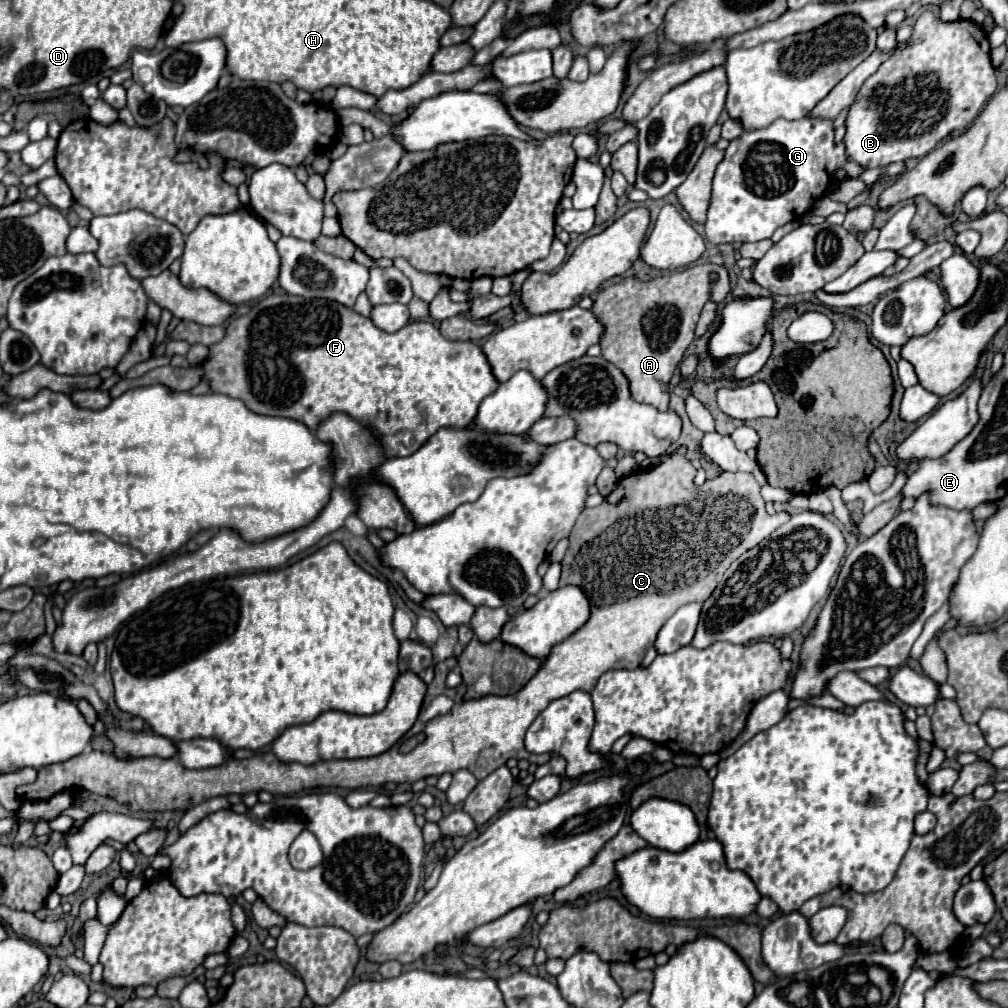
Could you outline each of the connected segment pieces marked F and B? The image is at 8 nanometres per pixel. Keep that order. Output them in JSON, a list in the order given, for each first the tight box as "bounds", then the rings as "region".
[{"bounds":[203,294,499,458],"region":[[[269,294],[265,296],[259,304],[255,304],[251,308],[249,314],[235,318],[229,326],[227,326],[227,334],[221,342],[209,346],[209,356],[203,362],[205,366],[205,382],[211,384],[211,390],[217,394],[225,394],[231,398],[239,398],[245,402],[245,406],[257,414],[265,414],[265,416],[285,416],[285,418],[293,418],[303,422],[305,426],[309,426],[311,430],[315,430],[319,426],[319,420],[325,420],[331,412],[347,412],[351,418],[359,420],[363,426],[373,426],[377,428],[377,432],[381,434],[381,446],[387,454],[387,458],[397,458],[397,456],[411,456],[413,452],[417,452],[439,428],[465,428],[469,426],[479,410],[479,404],[483,402],[485,396],[493,394],[499,388],[497,378],[493,376],[491,364],[487,360],[487,356],[483,354],[483,350],[467,340],[467,342],[453,342],[441,336],[441,332],[431,324],[431,322],[409,322],[407,326],[403,326],[399,332],[383,332],[379,330],[369,318],[357,314],[355,310],[333,302],[333,300],[321,300],[321,298],[299,298],[299,296],[291,296],[291,294]]]},{"bounds":[847,10,997,168],"region":[[[925,10],[913,26],[909,44],[903,44],[881,68],[867,78],[847,116],[847,154],[865,168],[889,166],[905,158],[923,158],[951,132],[965,130],[995,94],[997,80],[989,58],[987,34],[971,20],[941,22],[931,10]]]}]

